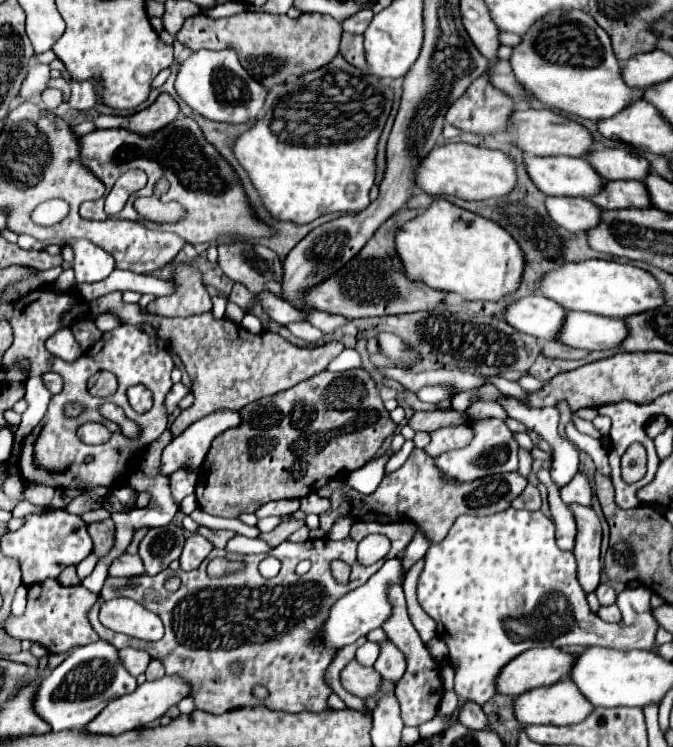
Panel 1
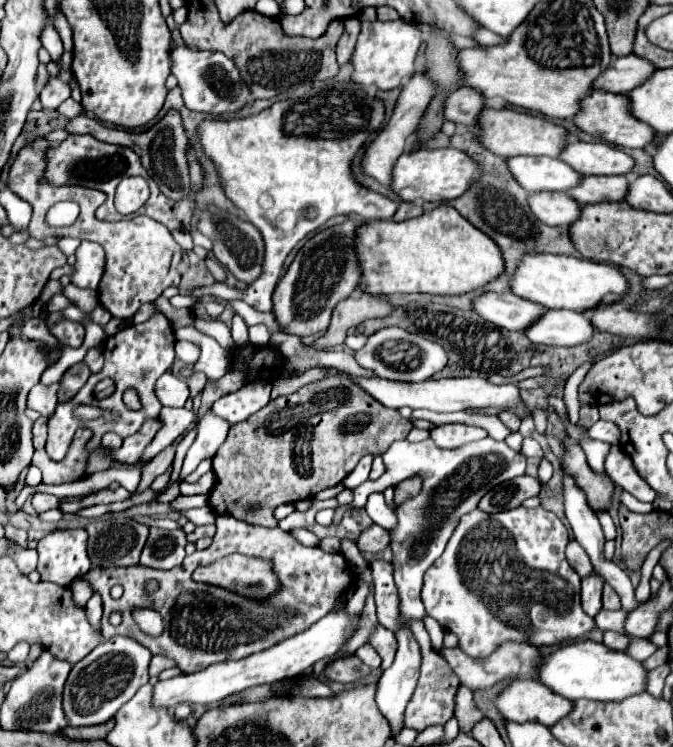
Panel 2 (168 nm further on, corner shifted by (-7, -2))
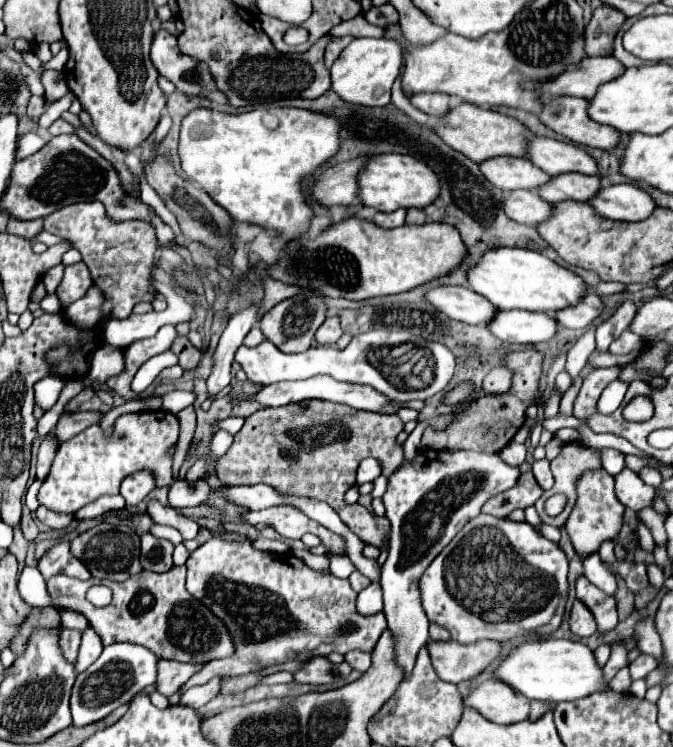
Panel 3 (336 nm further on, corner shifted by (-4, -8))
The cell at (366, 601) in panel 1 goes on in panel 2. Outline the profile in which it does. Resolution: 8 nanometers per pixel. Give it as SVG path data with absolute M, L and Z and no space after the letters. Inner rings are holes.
M345 608L339 610L339 612L329 612L325 618L315 622L311 628L307 628L299 636L291 636L289 640L283 640L277 646L267 648L265 652L257 652L257 654L241 658L241 660L227 660L227 662L211 664L205 670L159 682L155 686L153 702L159 708L161 706L163 708L173 708L173 706L177 706L181 702L213 704L213 702L219 702L219 700L227 698L229 694L235 694L235 692L241 692L241 690L247 690L247 688L253 688L253 686L259 686L259 684L271 684L271 682L279 682L279 680L287 680L287 678L299 676L301 672L305 672L305 668L313 666L317 660L337 654L337 650L343 644L349 642L347 630L349 630L351 624L357 626L359 620L353 622Z

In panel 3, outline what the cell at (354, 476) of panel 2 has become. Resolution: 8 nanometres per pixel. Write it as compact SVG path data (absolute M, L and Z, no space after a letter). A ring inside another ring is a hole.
M364 460L358 468L358 476L356 476L356 484L366 484L366 482L372 482L376 476L380 476L380 462L378 460Z

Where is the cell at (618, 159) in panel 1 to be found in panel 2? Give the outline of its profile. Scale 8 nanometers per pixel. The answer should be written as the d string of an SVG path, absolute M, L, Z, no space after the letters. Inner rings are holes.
M567 142L561 160L583 176L627 174L633 168L633 158L605 142Z

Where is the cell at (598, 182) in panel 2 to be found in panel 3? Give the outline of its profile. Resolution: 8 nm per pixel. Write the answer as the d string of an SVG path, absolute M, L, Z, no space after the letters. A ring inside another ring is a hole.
M560 174L554 176L550 186L542 186L538 194L548 200L550 204L576 200L576 202L588 202L602 190L598 176L580 176L580 174Z

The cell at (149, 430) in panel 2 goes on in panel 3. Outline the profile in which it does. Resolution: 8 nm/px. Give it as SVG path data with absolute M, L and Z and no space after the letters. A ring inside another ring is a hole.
M164 410L154 412L136 412L122 414L116 418L118 432L106 440L100 434L100 428L92 424L78 436L60 444L54 458L52 470L42 482L38 492L38 502L54 512L76 514L82 506L98 500L100 496L118 494L120 482L138 470L158 472L160 462L164 462L164 452L178 440L178 418ZM172 422L172 428L170 424Z

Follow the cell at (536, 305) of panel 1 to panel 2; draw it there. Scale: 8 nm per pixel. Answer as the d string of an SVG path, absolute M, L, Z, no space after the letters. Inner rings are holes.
M483 292L473 298L473 312L477 312L483 320L497 324L499 328L519 330L527 328L545 312L541 304L523 300L511 292Z

